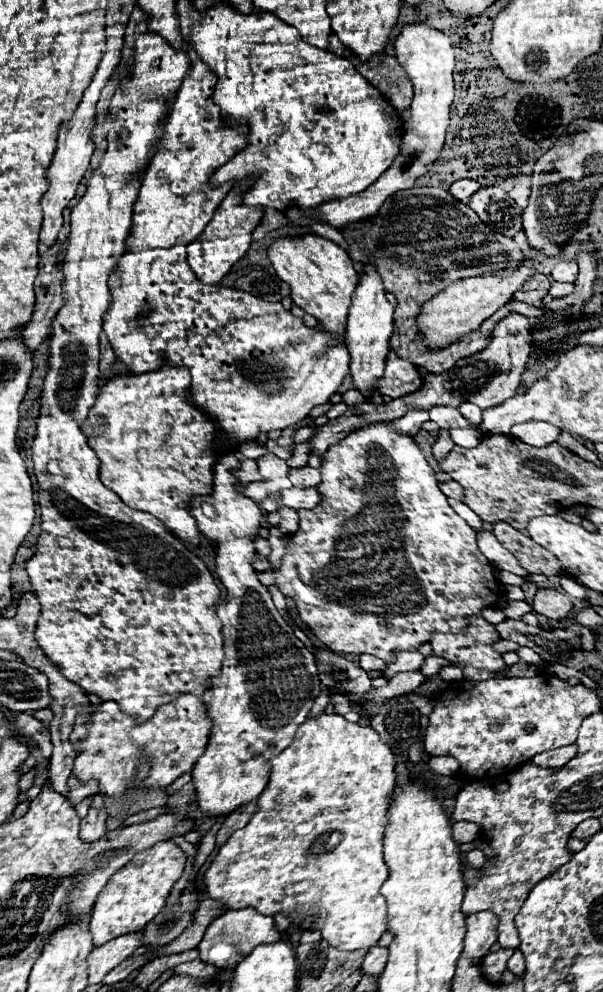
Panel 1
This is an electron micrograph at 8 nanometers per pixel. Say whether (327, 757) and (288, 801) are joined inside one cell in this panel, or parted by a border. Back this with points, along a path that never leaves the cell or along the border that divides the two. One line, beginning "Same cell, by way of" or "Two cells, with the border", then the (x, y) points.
Same cell, by way of (319, 772)

